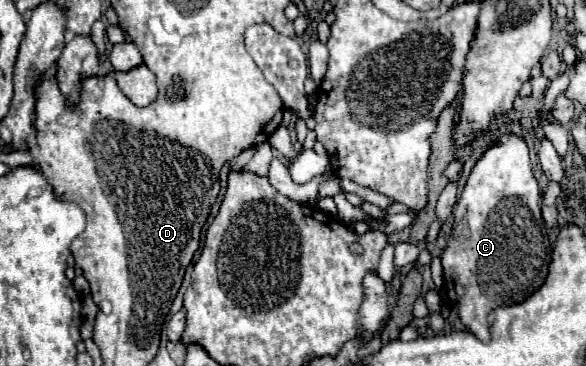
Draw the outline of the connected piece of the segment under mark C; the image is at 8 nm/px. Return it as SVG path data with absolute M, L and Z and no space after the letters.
M502 135L494 147L490 147L482 159L474 165L466 187L454 209L454 227L448 239L448 245L442 253L444 267L444 293L450 305L458 311L460 321L480 339L488 341L488 323L486 317L492 309L502 305L514 305L524 301L524 295L530 297L546 279L550 263L550 241L542 233L542 215L540 215L540 189L532 175L530 157L526 141L516 135Z

